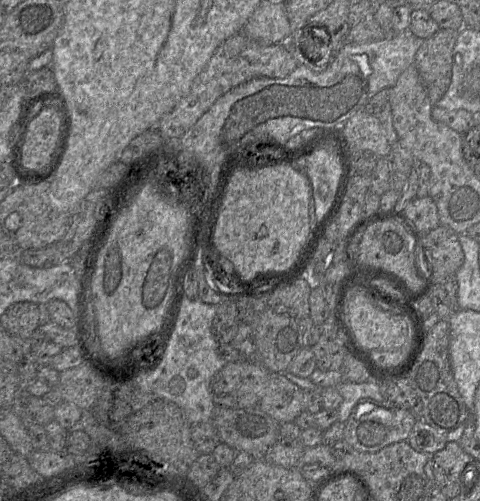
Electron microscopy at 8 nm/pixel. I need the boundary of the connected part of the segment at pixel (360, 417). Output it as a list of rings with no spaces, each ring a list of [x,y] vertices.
[[[384,399],[381,402],[361,402],[361,406],[355,406],[350,416],[344,423],[343,441],[359,453],[372,453],[400,441],[406,441],[414,426],[416,417],[409,411],[395,406],[394,403]]]

